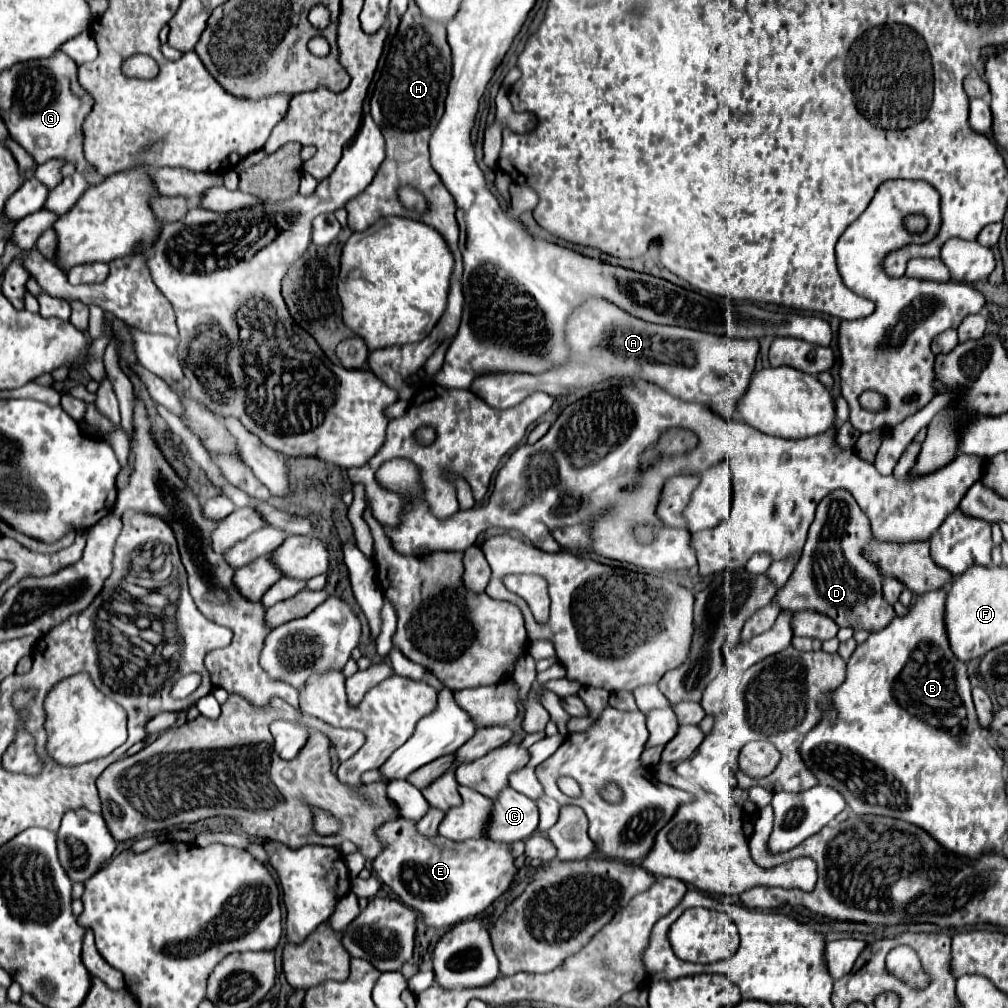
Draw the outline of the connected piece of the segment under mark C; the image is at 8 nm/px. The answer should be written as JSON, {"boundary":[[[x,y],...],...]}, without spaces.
{"boundary":[[[506,787],[494,801],[488,837],[492,841],[524,841],[538,829],[538,805],[524,793]]]}

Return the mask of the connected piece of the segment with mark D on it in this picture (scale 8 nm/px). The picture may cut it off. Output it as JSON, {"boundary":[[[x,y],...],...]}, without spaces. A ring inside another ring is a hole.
{"boundary":[[[844,489],[832,491],[820,501],[802,559],[788,583],[774,595],[774,603],[792,611],[810,609],[826,613],[840,627],[852,627],[856,631],[884,629],[896,617],[896,611],[882,597],[884,577],[880,575],[878,565],[866,559],[866,545],[870,545],[870,539],[870,521],[858,507],[856,499]]]}

